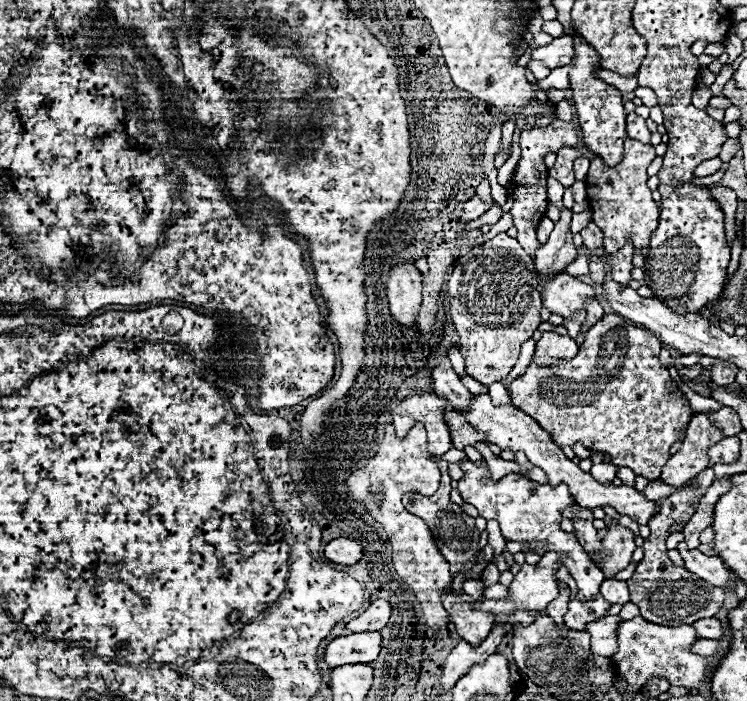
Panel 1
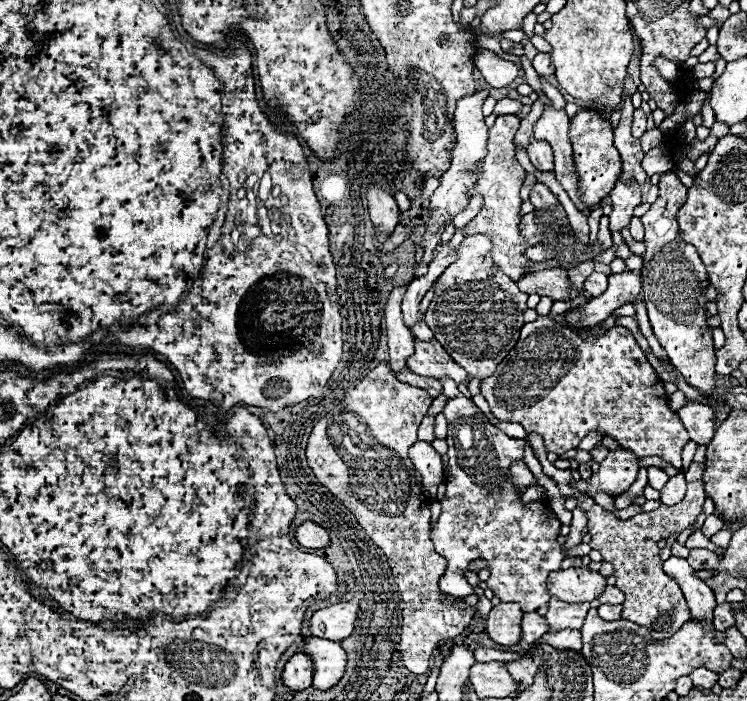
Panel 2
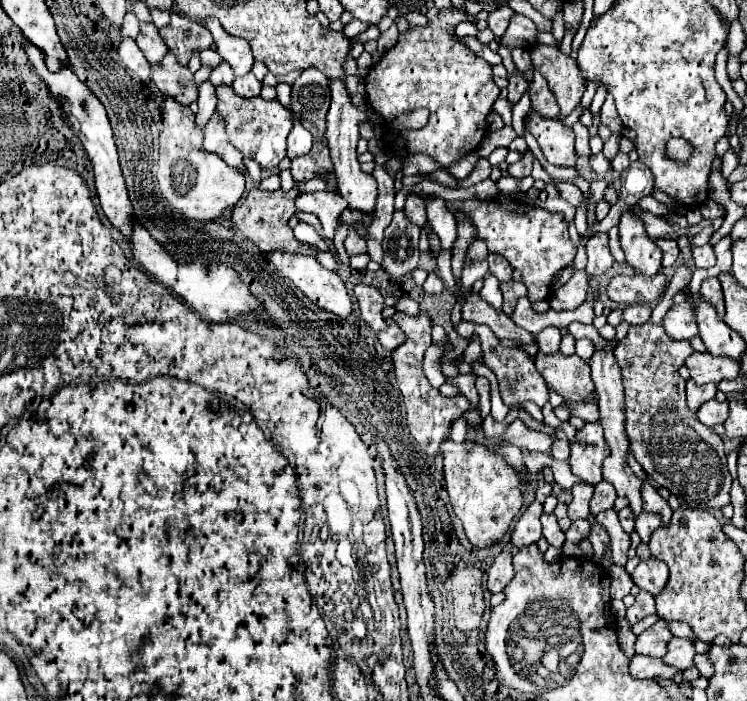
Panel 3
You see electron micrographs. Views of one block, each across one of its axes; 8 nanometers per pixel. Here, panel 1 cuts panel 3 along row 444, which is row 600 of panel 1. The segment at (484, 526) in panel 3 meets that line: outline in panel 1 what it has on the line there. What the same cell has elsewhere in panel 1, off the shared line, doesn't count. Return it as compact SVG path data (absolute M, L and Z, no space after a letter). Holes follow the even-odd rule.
M452 584L444 590L444 596L446 598L442 598L442 604L452 618L454 626L456 626L456 632L468 644L478 646L490 634L490 630L494 626L494 614L474 610L474 602L478 602L478 600L468 596L468 594L456 596L452 592Z

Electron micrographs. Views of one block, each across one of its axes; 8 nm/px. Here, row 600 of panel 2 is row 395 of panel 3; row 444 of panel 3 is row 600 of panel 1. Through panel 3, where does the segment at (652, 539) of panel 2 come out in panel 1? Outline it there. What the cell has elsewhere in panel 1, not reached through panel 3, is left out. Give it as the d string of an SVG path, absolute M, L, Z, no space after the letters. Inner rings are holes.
M706 468L704 472L698 474L698 486L692 490L680 490L664 500L658 502L660 512L650 518L648 526L652 534L644 540L644 558L638 562L634 576L628 580L630 588L630 602L640 608L640 616L648 622L662 624L662 626L682 626L682 624L692 624L700 618L712 618L724 602L724 590L716 588L698 576L692 576L682 566L676 566L670 562L666 554L666 538L668 538L668 528L678 522L678 520L690 520L692 512L696 510L696 504L690 504L690 500L704 496L706 488L714 482L714 470Z

